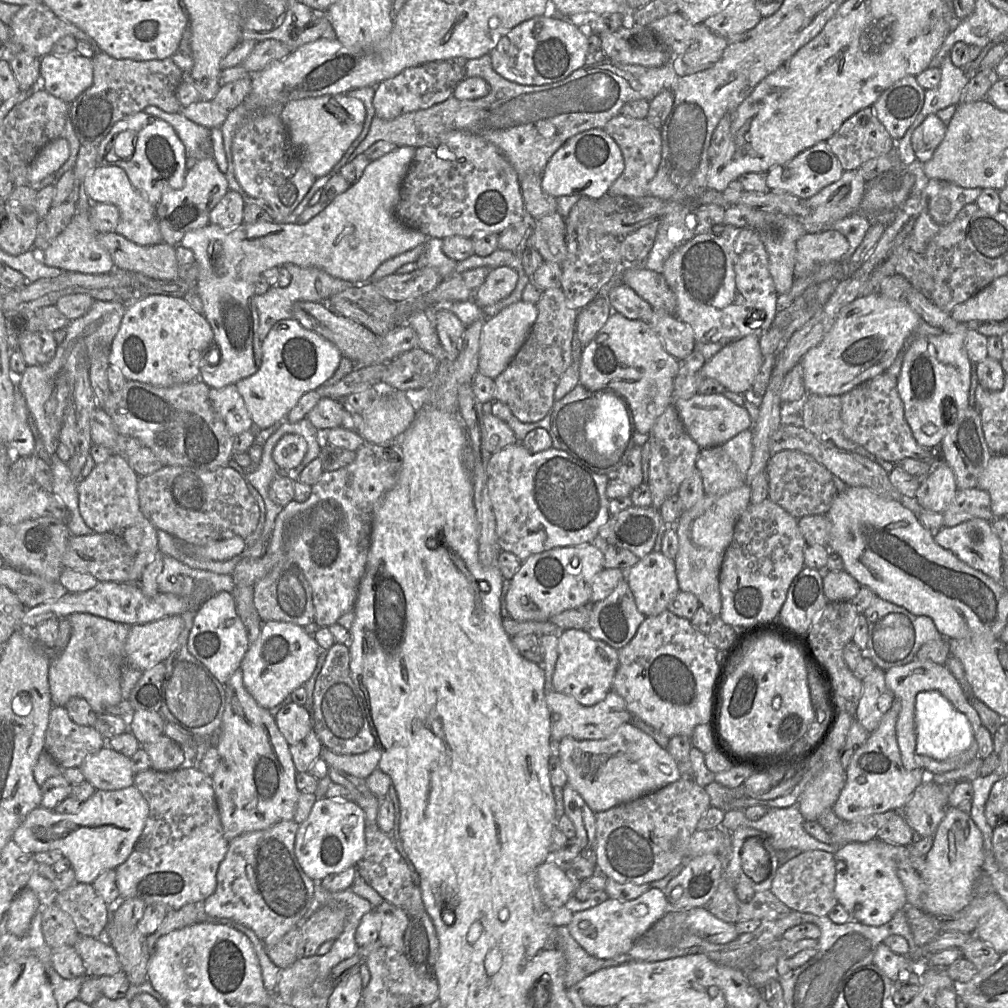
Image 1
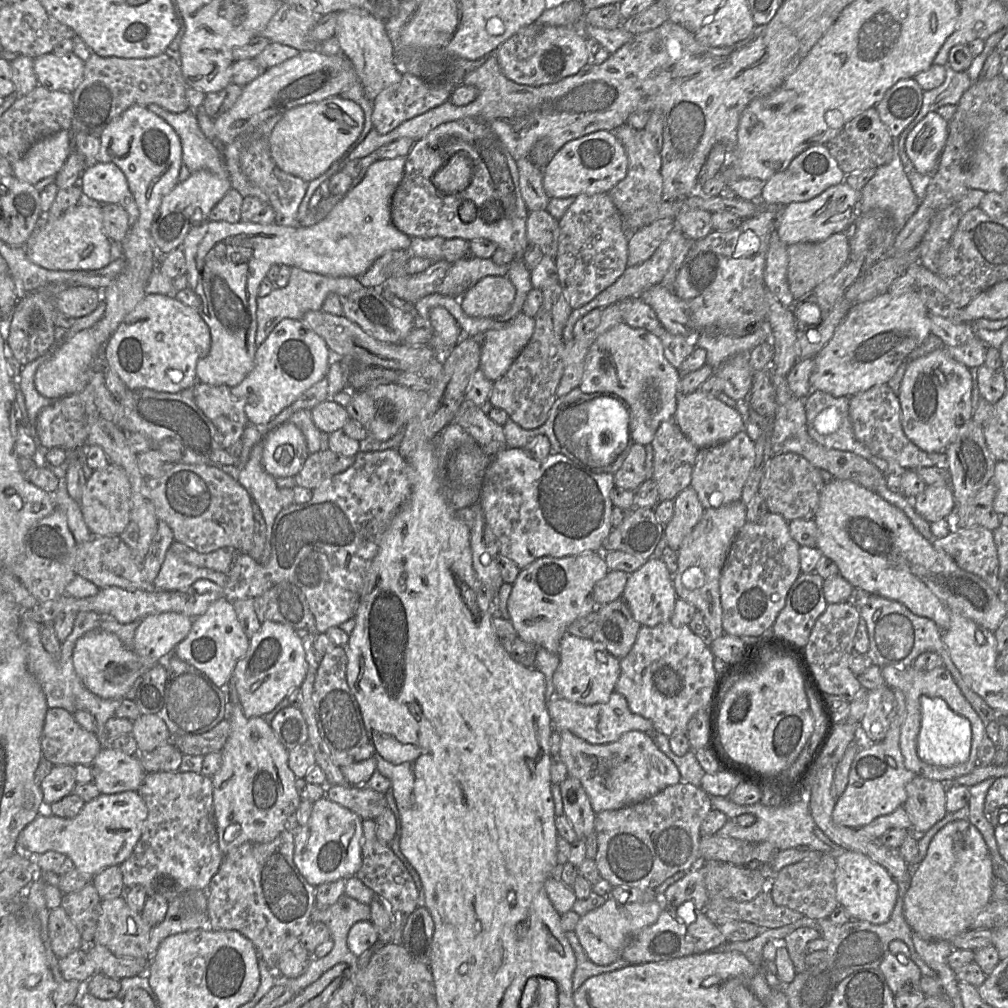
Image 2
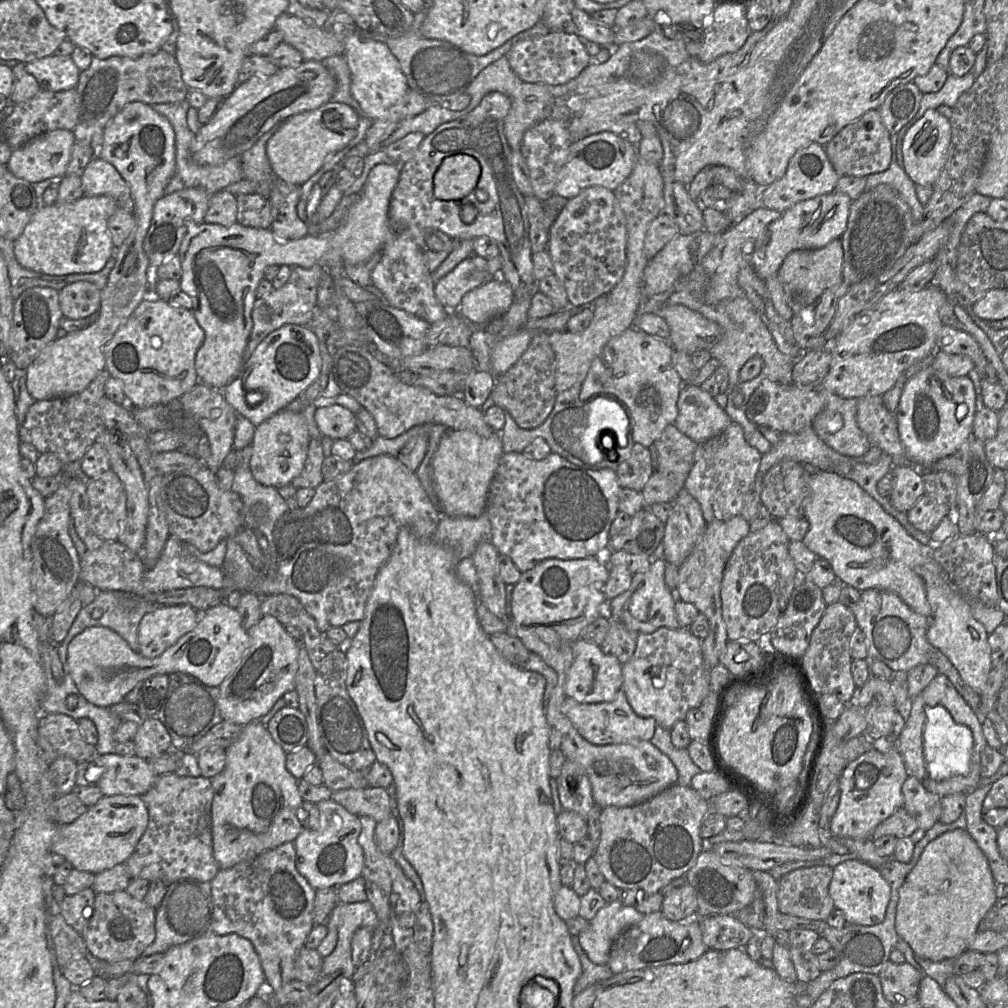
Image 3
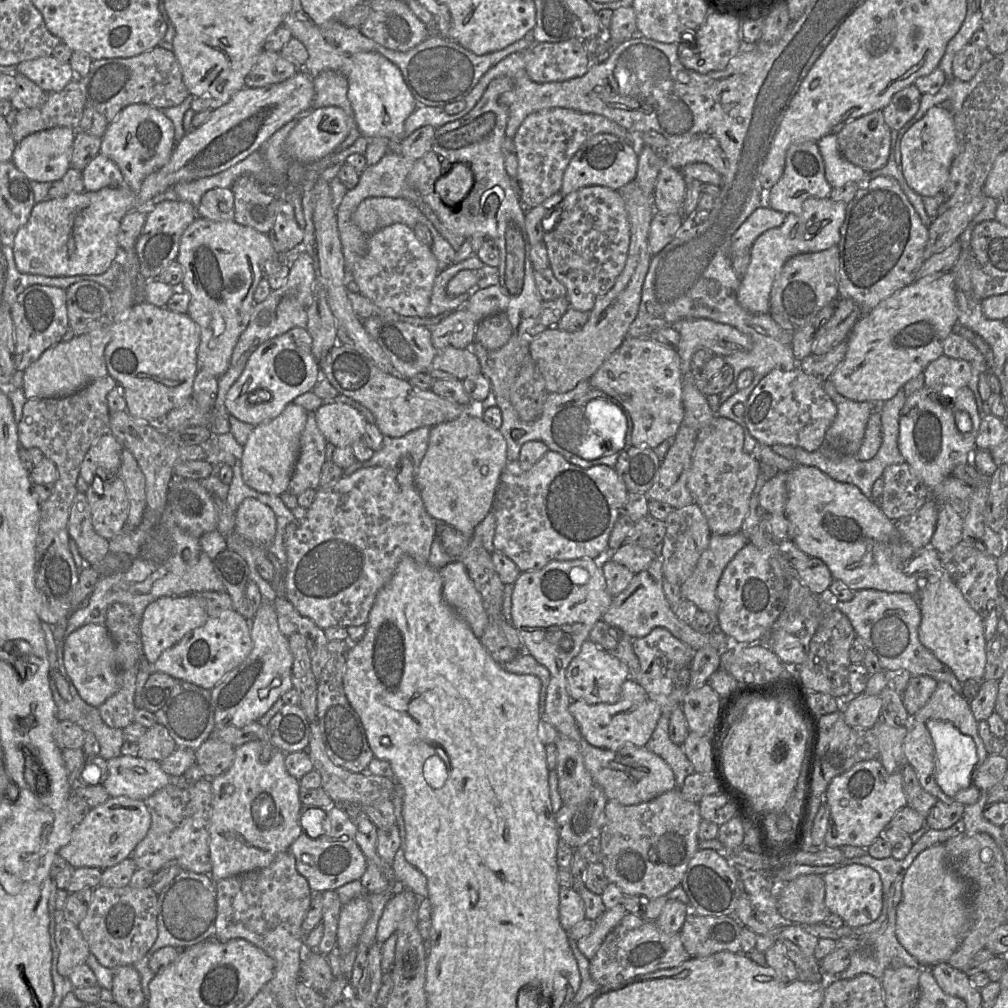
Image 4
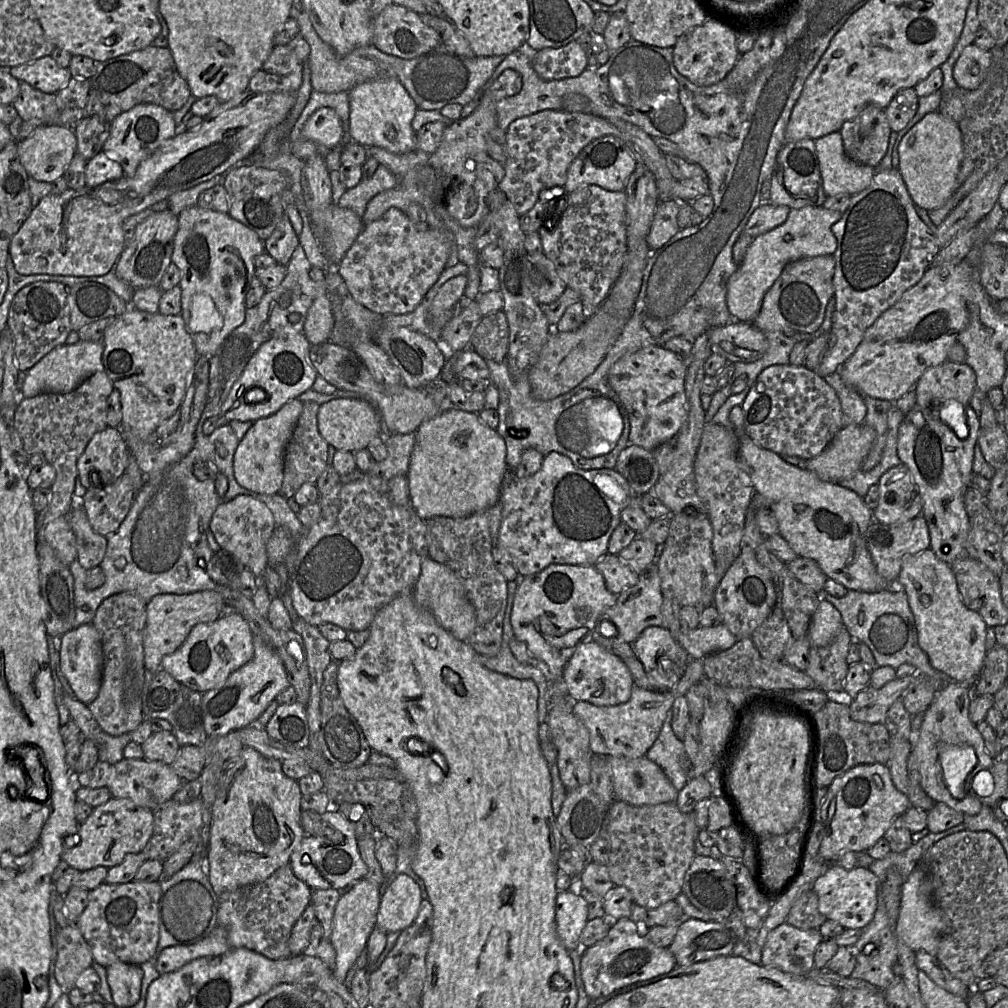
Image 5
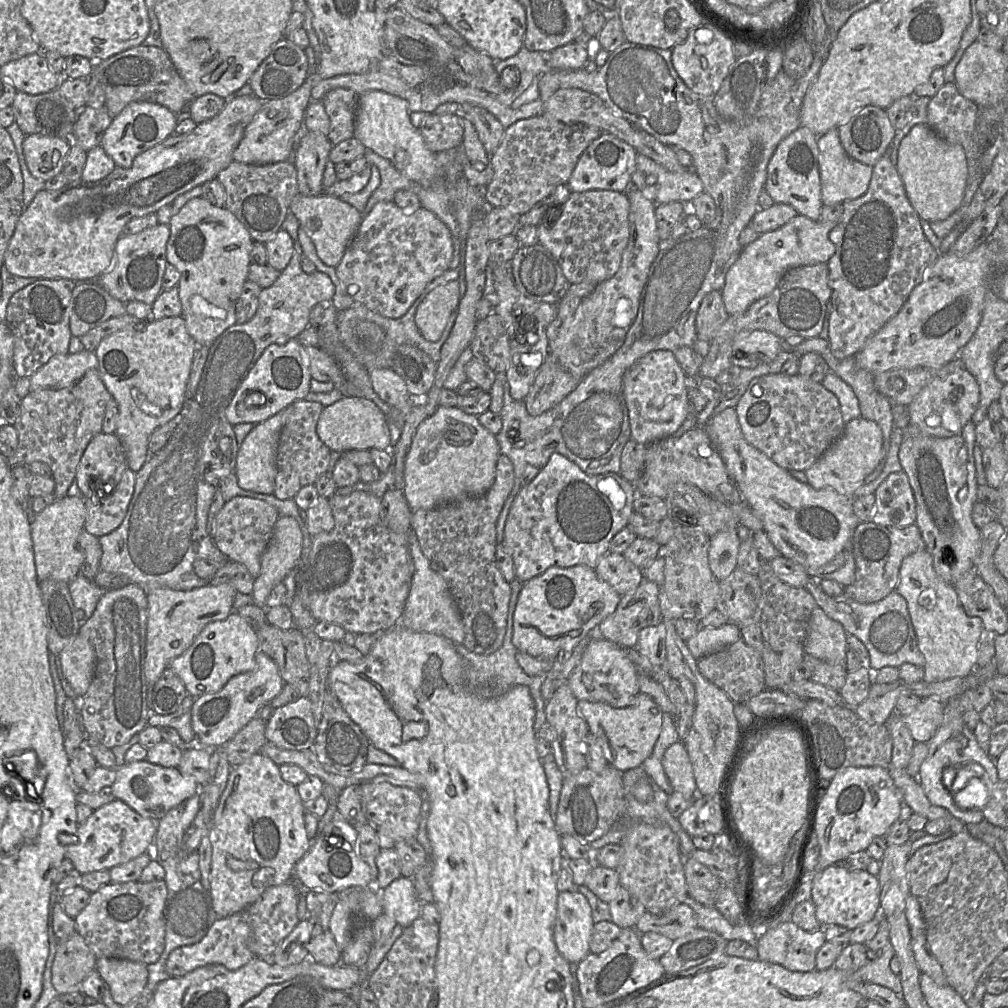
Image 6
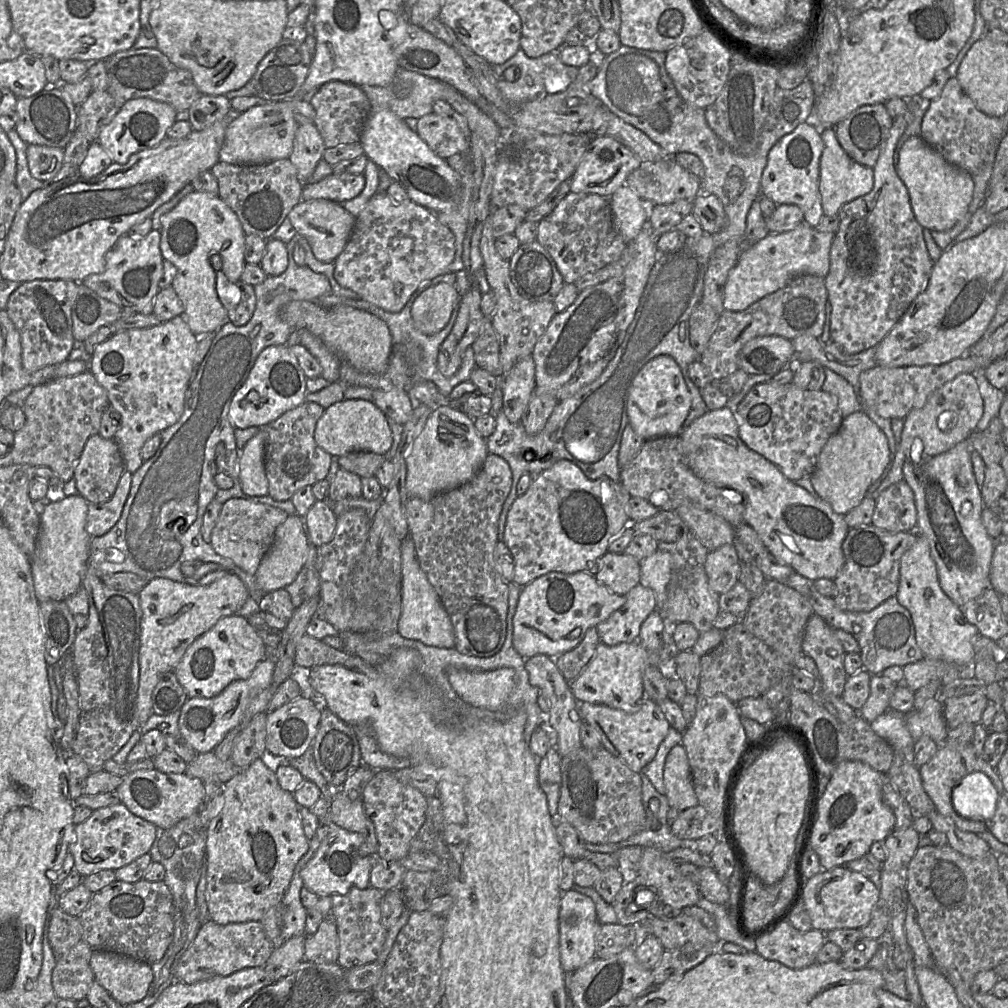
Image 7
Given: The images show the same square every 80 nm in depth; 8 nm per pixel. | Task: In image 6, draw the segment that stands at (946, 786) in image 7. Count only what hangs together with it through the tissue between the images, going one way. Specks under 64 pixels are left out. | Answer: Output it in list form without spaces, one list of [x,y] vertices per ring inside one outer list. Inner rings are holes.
[[[959,696],[945,701],[943,721],[934,736],[926,742],[928,754],[920,766],[918,781],[929,801],[935,805],[948,810],[948,812],[965,825],[978,824],[984,820],[983,811],[978,809],[962,809],[958,807],[953,799],[951,789],[948,789],[943,782],[943,774],[947,768],[957,768],[956,777],[960,768],[976,764],[983,769],[974,769],[971,778],[982,776],[983,771],[989,776],[992,783],[998,782],[998,771],[995,759],[992,759],[978,744],[974,731],[971,731],[963,721],[962,707]]]

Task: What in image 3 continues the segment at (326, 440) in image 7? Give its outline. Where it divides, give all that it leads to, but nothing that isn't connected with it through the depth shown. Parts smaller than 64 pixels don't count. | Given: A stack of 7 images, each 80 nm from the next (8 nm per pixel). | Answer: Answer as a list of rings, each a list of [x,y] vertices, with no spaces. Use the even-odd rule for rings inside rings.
[[[337,403],[317,407],[314,419],[322,435],[333,440],[347,439],[357,429],[355,413]]]

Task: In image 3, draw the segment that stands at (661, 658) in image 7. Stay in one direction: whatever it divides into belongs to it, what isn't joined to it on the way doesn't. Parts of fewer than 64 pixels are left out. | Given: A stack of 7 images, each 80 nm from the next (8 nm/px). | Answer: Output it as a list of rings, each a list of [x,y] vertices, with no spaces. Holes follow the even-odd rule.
[[[578,639],[572,645],[573,661],[567,671],[564,692],[566,697],[580,703],[603,703],[614,700],[623,683],[622,664],[615,656],[605,654],[600,646]]]

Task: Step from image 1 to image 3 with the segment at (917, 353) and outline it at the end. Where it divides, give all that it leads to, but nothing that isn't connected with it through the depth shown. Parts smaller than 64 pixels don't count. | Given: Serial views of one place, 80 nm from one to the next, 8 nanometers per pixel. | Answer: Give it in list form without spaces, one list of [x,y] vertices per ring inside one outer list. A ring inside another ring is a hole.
[[[929,366],[910,378],[903,389],[896,413],[898,432],[909,460],[929,470],[939,459],[955,455],[973,435],[976,393],[968,376],[950,377]]]

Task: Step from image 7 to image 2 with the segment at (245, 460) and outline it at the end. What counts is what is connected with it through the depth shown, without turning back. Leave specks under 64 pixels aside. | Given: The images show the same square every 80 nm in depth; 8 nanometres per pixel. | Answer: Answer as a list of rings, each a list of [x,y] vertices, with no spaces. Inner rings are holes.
[[[290,421],[268,431],[261,442],[263,467],[275,478],[295,476],[309,456],[304,434]]]

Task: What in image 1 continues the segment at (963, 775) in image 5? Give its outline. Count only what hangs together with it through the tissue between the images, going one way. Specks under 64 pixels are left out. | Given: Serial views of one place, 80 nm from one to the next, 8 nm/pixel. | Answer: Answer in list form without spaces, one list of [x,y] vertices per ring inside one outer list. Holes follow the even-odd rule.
[[[922,691],[915,702],[916,753],[937,760],[965,751],[972,742],[972,731],[967,717],[958,711],[939,691]]]

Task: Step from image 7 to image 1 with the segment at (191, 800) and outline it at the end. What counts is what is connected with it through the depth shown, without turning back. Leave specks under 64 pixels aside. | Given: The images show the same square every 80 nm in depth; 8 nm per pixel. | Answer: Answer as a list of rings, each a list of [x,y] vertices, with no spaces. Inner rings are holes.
[[[108,745],[90,755],[80,769],[85,780],[96,790],[114,791],[134,785],[136,773],[131,758]]]

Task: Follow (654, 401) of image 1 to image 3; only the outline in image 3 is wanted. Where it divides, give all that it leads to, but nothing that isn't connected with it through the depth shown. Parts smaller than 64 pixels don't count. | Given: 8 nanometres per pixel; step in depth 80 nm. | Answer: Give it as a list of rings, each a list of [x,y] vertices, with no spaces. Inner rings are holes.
[[[634,327],[613,337],[593,360],[581,384],[580,397],[588,400],[595,395],[614,395],[634,419],[632,439],[646,448],[654,444],[663,430],[674,424],[677,402],[683,381],[672,365],[673,346]]]

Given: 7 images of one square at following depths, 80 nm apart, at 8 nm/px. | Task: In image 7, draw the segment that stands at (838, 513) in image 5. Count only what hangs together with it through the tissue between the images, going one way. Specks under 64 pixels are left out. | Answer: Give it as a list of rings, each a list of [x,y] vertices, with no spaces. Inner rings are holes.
[[[728,407],[707,411],[684,428],[679,438],[685,462],[697,477],[742,495],[745,523],[757,532],[772,555],[791,566],[799,575],[812,581],[821,578],[834,580],[844,564],[842,543],[849,531],[845,516],[834,512],[829,503],[811,495],[789,480],[772,462],[751,450],[739,436],[736,412]]]

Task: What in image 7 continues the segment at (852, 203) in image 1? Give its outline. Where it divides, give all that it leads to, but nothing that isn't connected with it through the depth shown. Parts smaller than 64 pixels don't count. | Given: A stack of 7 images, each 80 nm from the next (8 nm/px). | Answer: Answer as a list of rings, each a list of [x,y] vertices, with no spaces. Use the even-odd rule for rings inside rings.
[[[805,220],[795,229],[770,233],[748,246],[730,271],[724,288],[726,311],[743,311],[753,303],[784,288],[794,277],[809,274],[826,278],[830,268],[830,250],[834,234],[819,232]]]

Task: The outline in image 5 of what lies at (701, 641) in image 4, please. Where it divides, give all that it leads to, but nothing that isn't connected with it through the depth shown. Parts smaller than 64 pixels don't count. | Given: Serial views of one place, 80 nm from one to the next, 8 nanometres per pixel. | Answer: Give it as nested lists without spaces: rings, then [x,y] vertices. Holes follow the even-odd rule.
[[[652,563],[640,573],[639,580],[634,586],[617,595],[615,605],[606,609],[600,619],[612,622],[618,630],[620,639],[632,644],[647,627],[659,626],[665,628],[661,613],[662,603],[663,596],[658,567],[656,563]],[[722,623],[715,627],[697,627],[694,630],[681,628],[676,641],[691,659],[702,660],[707,655],[731,648],[737,638]]]

